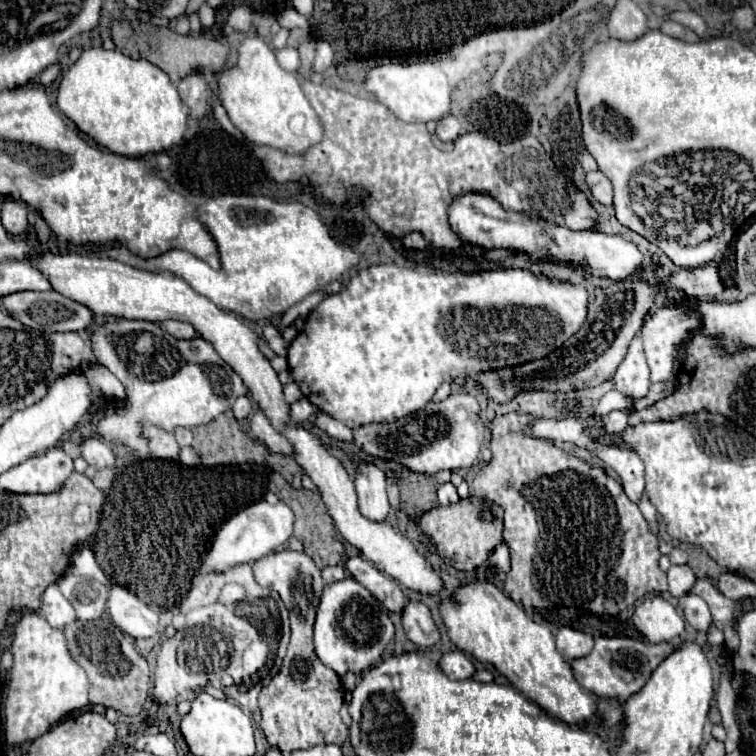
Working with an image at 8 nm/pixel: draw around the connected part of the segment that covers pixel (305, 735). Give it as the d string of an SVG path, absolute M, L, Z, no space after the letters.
M313 661L311 671L293 683L285 685L285 671L281 669L269 685L265 685L259 693L259 709L261 709L261 729L267 741L273 747L279 747L283 755L289 755L295 749L309 749L321 743L343 745L349 737L349 729L343 725L339 717L339 709L343 705L343 685L339 675L325 667L321 661Z

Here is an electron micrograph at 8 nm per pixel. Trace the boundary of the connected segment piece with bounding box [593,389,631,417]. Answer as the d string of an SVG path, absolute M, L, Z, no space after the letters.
M611 389L609 393L605 393L605 395L599 399L599 403L595 405L593 415L595 415L595 417L605 417L605 415L611 413L613 409L623 409L623 407L627 407L629 401L631 401L631 399L625 399L623 395L617 395L615 389Z

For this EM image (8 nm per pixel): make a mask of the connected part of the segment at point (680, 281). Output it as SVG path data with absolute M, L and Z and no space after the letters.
M713 265L679 271L667 279L667 285L683 291L687 297L695 297L695 299L713 299L725 291L719 271Z

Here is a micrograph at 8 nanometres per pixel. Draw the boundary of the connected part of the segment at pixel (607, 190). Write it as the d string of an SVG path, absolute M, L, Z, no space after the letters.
M593 171L593 173L587 173L587 183L589 183L589 189L593 193L593 197L603 203L603 205L613 205L613 185L611 181L601 173L601 171Z

